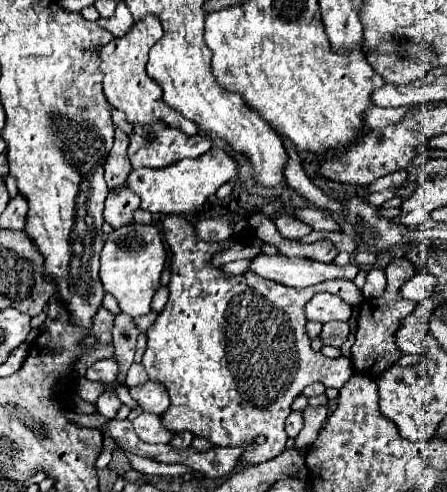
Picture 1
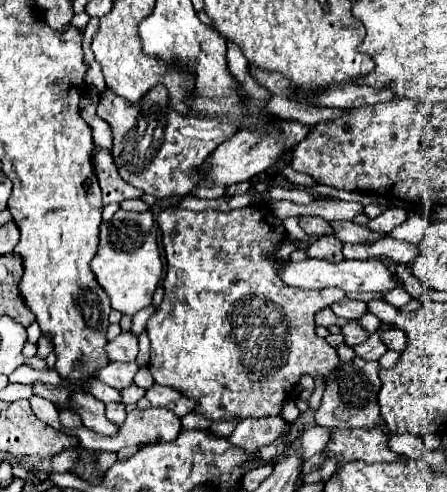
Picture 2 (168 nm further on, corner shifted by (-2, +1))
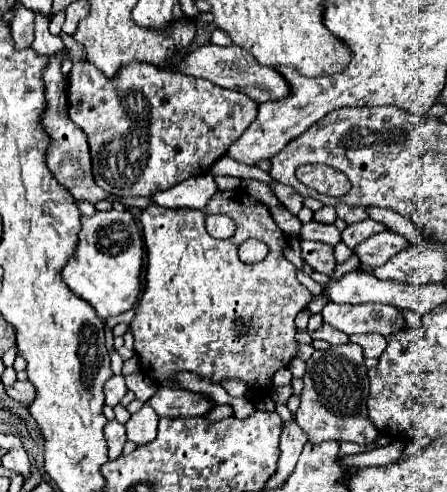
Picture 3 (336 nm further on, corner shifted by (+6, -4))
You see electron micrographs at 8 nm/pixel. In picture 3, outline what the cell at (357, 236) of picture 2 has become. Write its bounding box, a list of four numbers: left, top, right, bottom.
[354,231,408,267]

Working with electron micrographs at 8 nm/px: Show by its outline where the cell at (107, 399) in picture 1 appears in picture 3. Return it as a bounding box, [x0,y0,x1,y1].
[104,419,126,459]

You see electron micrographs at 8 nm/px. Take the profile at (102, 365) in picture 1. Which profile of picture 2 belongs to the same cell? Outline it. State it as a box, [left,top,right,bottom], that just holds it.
[98,362,136,390]

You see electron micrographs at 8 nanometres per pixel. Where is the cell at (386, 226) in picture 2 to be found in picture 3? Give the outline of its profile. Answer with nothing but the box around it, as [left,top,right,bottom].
[342,219,386,249]

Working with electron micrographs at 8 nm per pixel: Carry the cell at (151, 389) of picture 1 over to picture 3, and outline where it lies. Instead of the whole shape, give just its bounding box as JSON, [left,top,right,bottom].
[148,387,212,417]

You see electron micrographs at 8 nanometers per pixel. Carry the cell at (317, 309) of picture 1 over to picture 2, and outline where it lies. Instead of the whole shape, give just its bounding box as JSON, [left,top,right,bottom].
[330,300,368,320]

